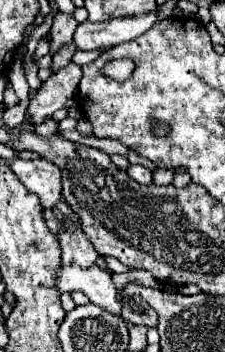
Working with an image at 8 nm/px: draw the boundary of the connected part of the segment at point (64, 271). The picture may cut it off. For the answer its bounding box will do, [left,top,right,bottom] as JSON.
[55,263,121,313]

